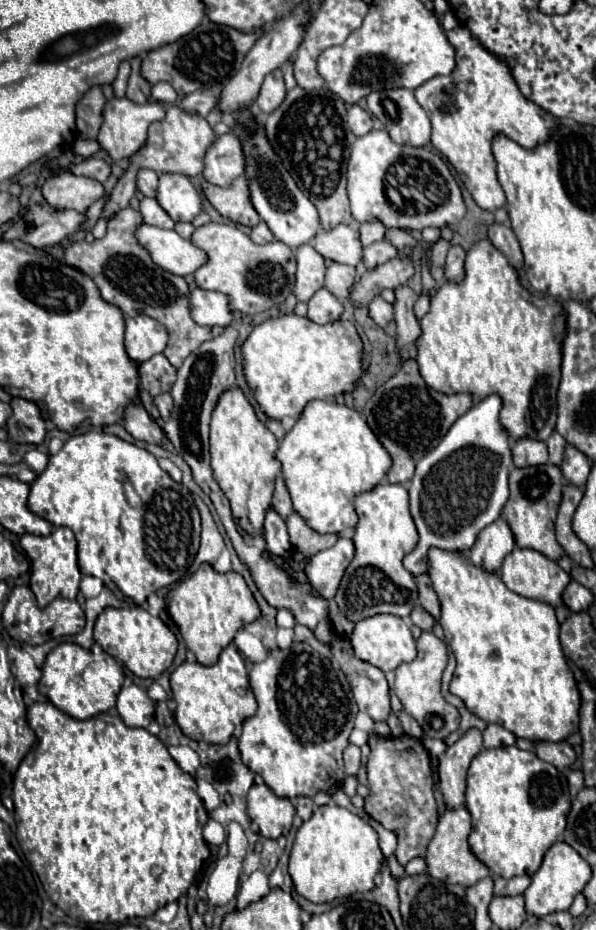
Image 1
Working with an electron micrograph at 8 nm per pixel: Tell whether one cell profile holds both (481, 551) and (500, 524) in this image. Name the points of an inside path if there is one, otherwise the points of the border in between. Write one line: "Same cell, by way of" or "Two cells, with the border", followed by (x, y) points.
Same cell, by way of (486, 534), (504, 533)

